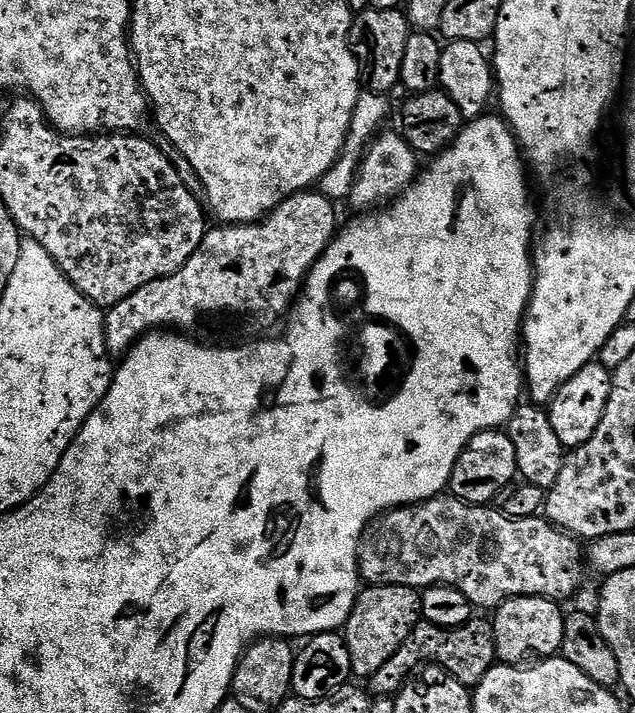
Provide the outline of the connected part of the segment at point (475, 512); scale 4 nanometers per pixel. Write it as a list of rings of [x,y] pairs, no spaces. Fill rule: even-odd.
[[[441,494],[435,500],[425,500],[423,504],[414,504],[402,508],[393,508],[392,511],[384,513],[369,527],[360,541],[360,578],[365,585],[379,586],[381,584],[400,584],[403,588],[415,588],[423,590],[432,587],[433,584],[449,584],[452,588],[462,590],[466,598],[477,609],[489,608],[495,610],[501,604],[512,600],[516,596],[545,596],[547,600],[563,601],[563,596],[572,596],[580,588],[586,573],[586,556],[582,551],[582,544],[579,539],[573,538],[569,533],[559,529],[555,524],[539,515],[530,518],[512,519],[505,516],[503,511],[492,506],[481,506],[479,504],[467,504],[464,500],[457,500],[451,494]]]

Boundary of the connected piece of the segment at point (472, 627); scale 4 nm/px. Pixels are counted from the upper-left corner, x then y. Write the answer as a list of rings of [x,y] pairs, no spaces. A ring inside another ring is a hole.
[[[473,618],[457,628],[440,628],[436,624],[424,622],[409,634],[404,645],[390,658],[390,662],[386,662],[386,666],[382,666],[382,670],[370,678],[371,691],[376,691],[380,696],[395,697],[413,673],[427,664],[447,668],[458,682],[465,686],[475,686],[496,663],[496,643],[491,623],[487,619]]]

